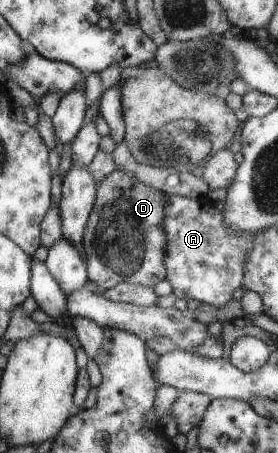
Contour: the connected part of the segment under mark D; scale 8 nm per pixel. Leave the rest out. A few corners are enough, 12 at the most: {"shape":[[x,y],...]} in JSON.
{"shape":[[122,168],[99,181],[89,280],[167,279],[165,195]]}

